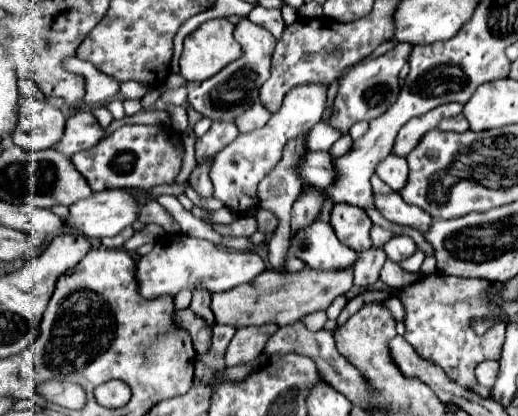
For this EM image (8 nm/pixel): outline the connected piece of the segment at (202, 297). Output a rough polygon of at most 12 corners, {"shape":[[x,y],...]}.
{"shape":[[193,288],[191,310],[213,324],[211,292]]}

